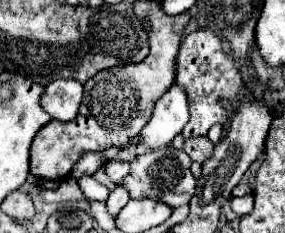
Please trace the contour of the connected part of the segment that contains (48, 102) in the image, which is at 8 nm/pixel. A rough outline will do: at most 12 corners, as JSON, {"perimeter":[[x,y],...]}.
{"perimeter":[[55,80],[41,98],[43,108],[61,122],[77,116],[83,86]]}

